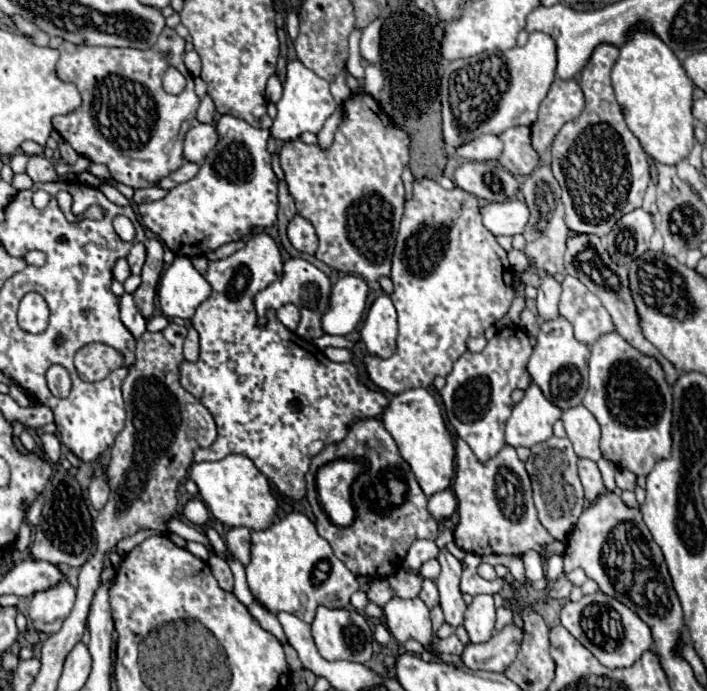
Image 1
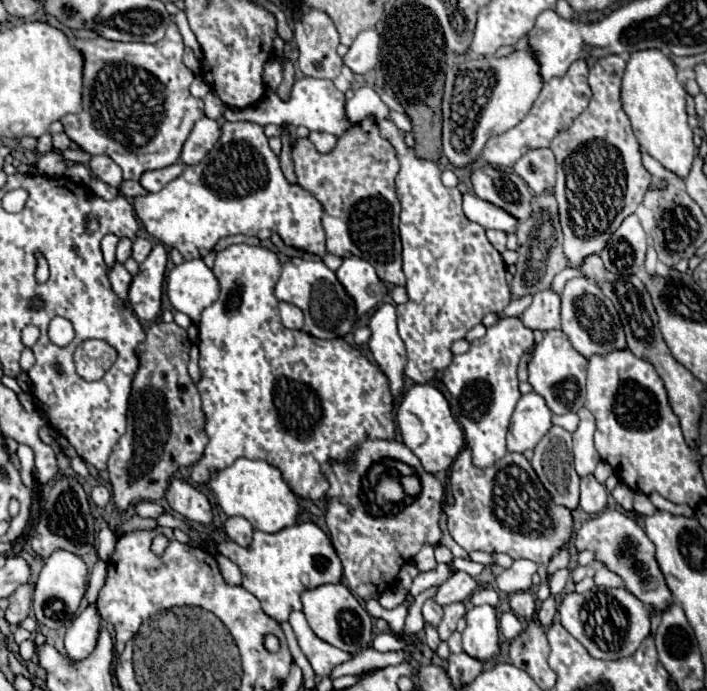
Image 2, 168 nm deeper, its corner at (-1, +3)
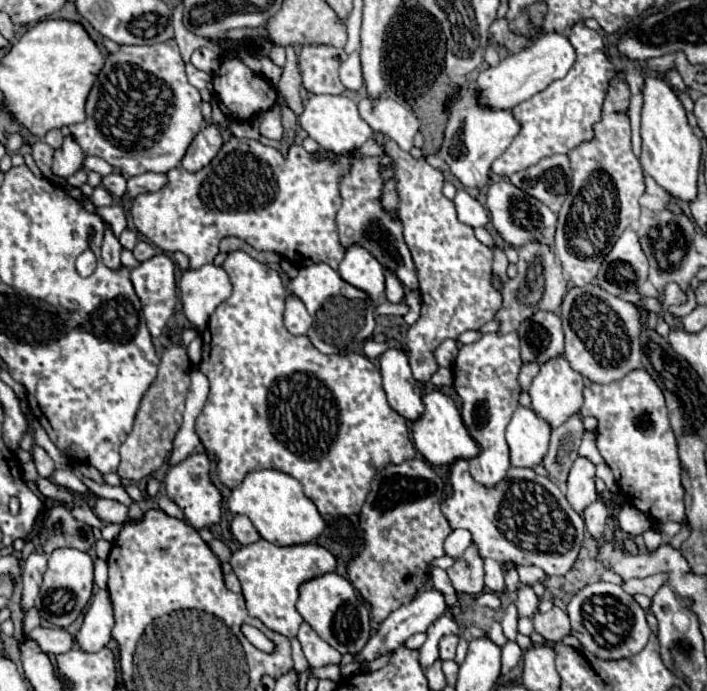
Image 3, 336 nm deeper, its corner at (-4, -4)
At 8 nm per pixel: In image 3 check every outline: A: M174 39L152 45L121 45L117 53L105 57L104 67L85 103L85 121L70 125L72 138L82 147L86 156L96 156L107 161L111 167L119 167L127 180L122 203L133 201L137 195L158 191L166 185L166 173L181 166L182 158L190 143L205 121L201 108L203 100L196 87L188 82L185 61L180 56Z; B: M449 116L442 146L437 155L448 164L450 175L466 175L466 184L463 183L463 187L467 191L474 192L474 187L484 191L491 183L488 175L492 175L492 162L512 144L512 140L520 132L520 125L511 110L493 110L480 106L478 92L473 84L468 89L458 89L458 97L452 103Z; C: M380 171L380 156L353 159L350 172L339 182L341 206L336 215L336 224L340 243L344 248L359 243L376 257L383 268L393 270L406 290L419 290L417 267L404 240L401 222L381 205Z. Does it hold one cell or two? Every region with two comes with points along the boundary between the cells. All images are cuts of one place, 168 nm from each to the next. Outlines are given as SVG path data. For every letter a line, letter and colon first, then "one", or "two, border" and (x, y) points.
A: two, border (165, 174), (147, 171), (129, 176), (126, 179)
B: one
C: one

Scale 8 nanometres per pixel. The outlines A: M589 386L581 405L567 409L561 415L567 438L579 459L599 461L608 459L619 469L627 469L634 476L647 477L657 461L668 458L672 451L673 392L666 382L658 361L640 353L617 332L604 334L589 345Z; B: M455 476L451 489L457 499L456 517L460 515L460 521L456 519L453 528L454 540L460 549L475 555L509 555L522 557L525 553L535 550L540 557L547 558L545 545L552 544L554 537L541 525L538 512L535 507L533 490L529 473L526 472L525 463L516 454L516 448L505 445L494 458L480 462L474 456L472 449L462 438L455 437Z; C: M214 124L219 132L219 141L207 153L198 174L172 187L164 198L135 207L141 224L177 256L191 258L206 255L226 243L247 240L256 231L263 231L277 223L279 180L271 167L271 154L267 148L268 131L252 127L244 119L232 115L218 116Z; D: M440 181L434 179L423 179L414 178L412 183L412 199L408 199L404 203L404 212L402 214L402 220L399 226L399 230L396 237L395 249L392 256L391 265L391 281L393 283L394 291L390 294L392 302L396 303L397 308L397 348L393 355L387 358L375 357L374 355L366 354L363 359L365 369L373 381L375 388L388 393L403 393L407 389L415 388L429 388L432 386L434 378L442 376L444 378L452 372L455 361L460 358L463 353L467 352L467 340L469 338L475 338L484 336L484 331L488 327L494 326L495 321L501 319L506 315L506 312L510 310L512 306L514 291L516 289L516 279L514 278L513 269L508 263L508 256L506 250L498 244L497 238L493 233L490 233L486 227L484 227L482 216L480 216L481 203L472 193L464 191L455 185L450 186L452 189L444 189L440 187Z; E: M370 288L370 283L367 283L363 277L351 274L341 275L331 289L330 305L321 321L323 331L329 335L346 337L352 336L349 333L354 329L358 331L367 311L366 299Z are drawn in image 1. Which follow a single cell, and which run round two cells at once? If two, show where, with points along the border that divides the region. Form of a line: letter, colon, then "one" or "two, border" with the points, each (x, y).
A: two, border (581, 405), (595, 418), (600, 427), (598, 445), (602, 457)
B: one
C: one
D: one
E: one

